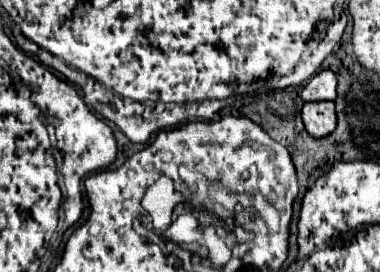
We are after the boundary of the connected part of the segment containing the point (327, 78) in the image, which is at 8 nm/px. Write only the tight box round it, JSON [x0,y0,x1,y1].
[301,69,337,101]

